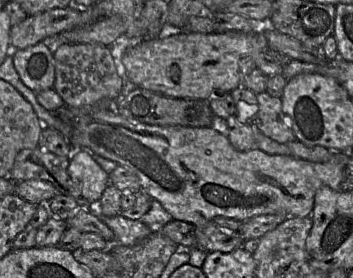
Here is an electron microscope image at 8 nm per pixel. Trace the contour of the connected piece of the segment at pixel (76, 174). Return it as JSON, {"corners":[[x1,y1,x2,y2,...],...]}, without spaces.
{"corners":[[88,148,75,150,68,165,69,176,81,189,79,200,87,206,94,205,110,183,109,174,93,159,91,153]]}

